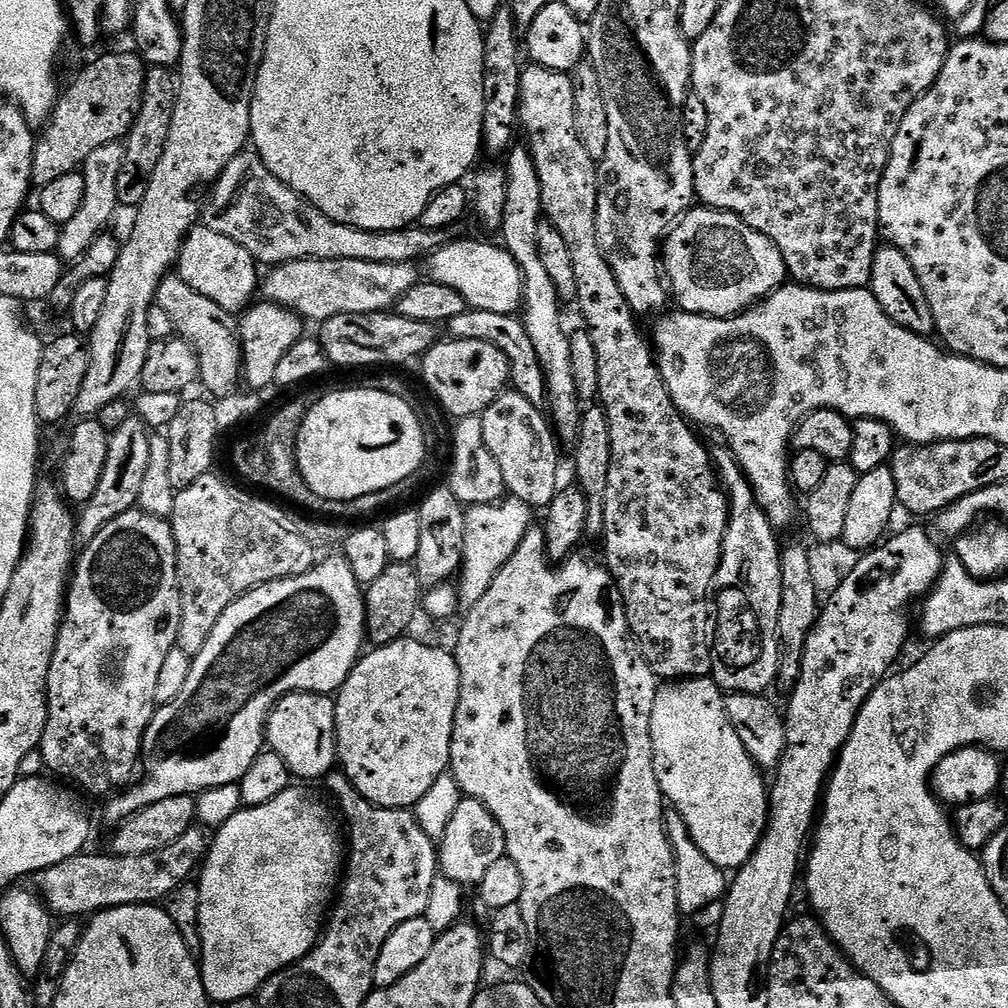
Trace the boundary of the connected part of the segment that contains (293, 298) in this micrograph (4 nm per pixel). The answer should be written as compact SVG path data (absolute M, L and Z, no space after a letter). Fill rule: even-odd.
M291 260L289 264L277 264L271 269L272 272L263 277L262 280L262 296L269 304L281 304L283 308L288 308L292 312L296 312L305 321L317 320L323 322L334 318L338 314L370 314L371 312L387 312L395 309L396 304L402 298L402 294L406 294L406 290L410 290L410 286L414 286L422 278L422 272L419 272L416 264L391 264L390 262L358 262L357 260Z

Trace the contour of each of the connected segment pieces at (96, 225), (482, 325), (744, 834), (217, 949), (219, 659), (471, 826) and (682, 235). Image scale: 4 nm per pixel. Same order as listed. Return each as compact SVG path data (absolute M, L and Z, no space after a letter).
M123 143L107 144L98 146L90 158L82 166L84 177L86 178L86 198L82 198L82 210L70 218L70 222L62 225L60 230L60 247L58 255L61 261L75 262L90 250L90 246L98 237L105 235L108 223L112 220L112 215L118 211L118 174L122 170L124 161Z
M468 308L458 318L450 318L446 325L447 335L454 340L477 340L478 342L490 342L498 346L508 359L508 365L512 367L510 384L515 391L528 397L528 401L537 406L545 403L548 387L542 370L542 362L538 362L538 353L534 345L530 343L530 334L526 334L526 326L519 315L490 314L490 310L478 310Z
M711 678L661 683L656 689L654 710L650 714L650 738L658 786L664 792L665 801L677 808L673 809L682 817L698 850L702 850L714 866L739 870L764 837L770 788L766 780L764 784L765 773L757 768L750 754L746 754L746 746L742 746L742 738L738 738L724 709L724 697L725 693Z
M299 786L287 788L285 792L278 794L278 798L274 798L274 802L266 802L266 806L241 807L240 811L234 814L229 821L226 821L215 833L208 849L208 855L205 856L204 863L198 872L198 887L200 889L198 963L200 965L200 977L204 980L204 988L208 992L209 1000L217 1005L231 1006L236 1000L249 999L275 972L281 971L280 973L283 973L293 964L297 964L307 952L311 951L318 939L318 933L325 923L326 913L337 895L345 864L346 844L342 839L341 829L340 832L336 829L336 820L332 817L331 810L318 797L311 796L306 789L299 788Z
M337 554L337 556L330 557L329 560L321 559L316 567L310 569L306 574L263 584L252 592L248 592L242 598L235 600L224 611L222 618L218 618L218 626L214 626L210 638L206 638L206 646L202 646L198 655L192 657L190 678L186 678L186 686L182 686L182 694L178 694L178 698L174 698L168 704L159 705L156 713L152 716L150 726L144 735L144 743L147 745L148 777L144 781L141 779L139 782L133 783L119 794L113 795L107 801L109 804L104 808L105 818L112 823L112 826L119 826L125 820L129 820L136 812L141 812L146 806L150 806L154 802L162 802L162 798L196 796L210 791L212 788L239 785L240 780L246 774L246 770L250 770L254 758L258 758L260 753L265 751L268 718L278 701L290 692L319 692L321 694L339 692L341 686L346 682L346 678L352 672L352 668L356 665L356 661L361 657L362 649L360 647L363 644L366 644L366 596L362 591L362 585L356 580L354 570L349 566L343 555Z
M464 798L454 810L450 826L446 826L446 834L438 848L438 868L445 880L453 880L461 886L478 886L482 878L486 878L490 866L505 859L507 851L504 831L494 814L490 814L490 810L481 800Z
M693 206L680 217L678 223L669 231L662 241L662 271L670 285L671 295L674 297L681 309L685 312L695 312L697 316L737 316L740 312L747 312L754 304L761 303L764 297L769 296L778 288L783 288L789 279L788 263L782 258L778 246L770 242L768 236L764 236L758 230L754 230L746 221L741 220L733 212L719 212L717 208L705 208Z

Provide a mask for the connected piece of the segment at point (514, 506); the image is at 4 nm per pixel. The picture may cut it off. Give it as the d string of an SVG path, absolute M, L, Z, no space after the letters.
M513 496L498 504L474 504L465 511L464 563L458 573L459 607L463 611L471 609L490 590L490 582L498 578L498 570L510 562L522 538L534 527L532 516L534 509Z

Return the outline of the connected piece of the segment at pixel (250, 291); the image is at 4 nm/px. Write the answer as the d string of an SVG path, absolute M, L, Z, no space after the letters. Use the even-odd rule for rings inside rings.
M197 226L188 233L180 248L178 275L182 282L186 282L190 290L198 290L202 298L218 302L222 310L233 314L243 313L257 299L258 285L262 280L262 272L259 270L261 271L258 262L252 257L250 250L246 250L244 244L239 244L224 230L219 232L216 228Z

